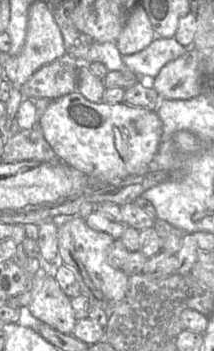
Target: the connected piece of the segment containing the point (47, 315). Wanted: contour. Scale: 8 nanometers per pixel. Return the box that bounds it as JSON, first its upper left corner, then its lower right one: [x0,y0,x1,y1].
[28,275,77,334]

